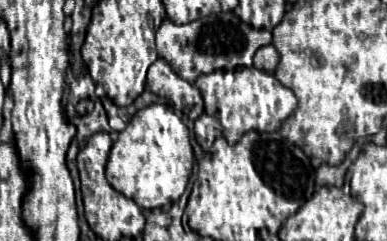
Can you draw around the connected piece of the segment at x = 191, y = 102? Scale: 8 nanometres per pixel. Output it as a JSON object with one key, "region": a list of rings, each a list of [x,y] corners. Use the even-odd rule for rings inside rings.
{"region":[[[155,60],[147,72],[147,88],[163,98],[167,98],[173,108],[187,118],[187,126],[191,126],[203,114],[203,98],[195,84],[179,78],[165,60]]]}

